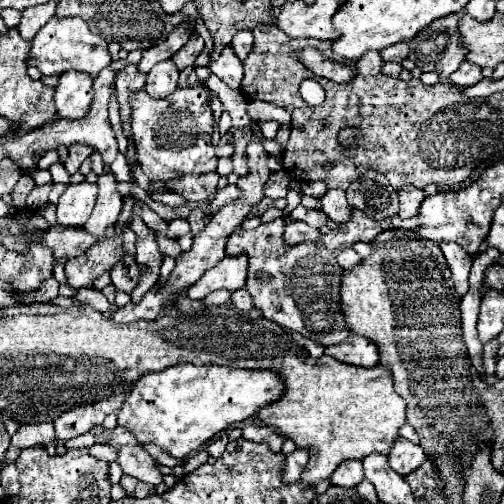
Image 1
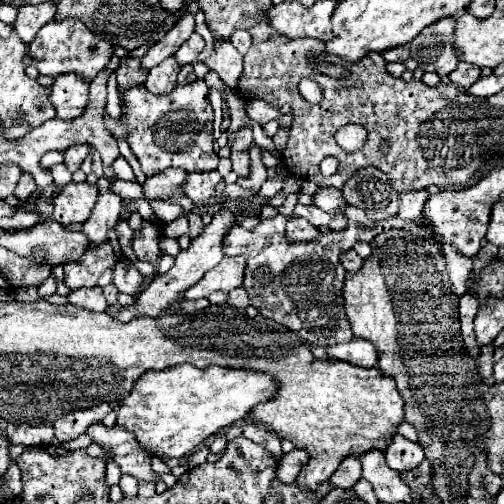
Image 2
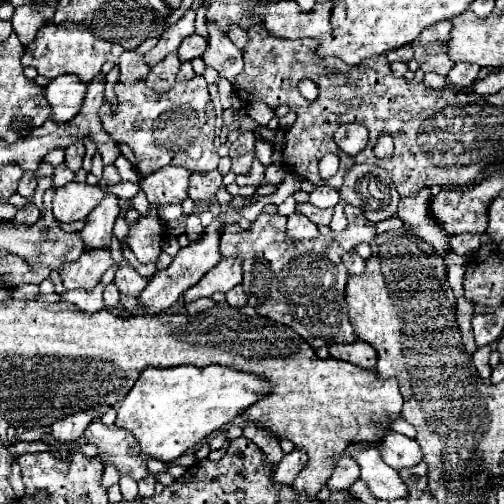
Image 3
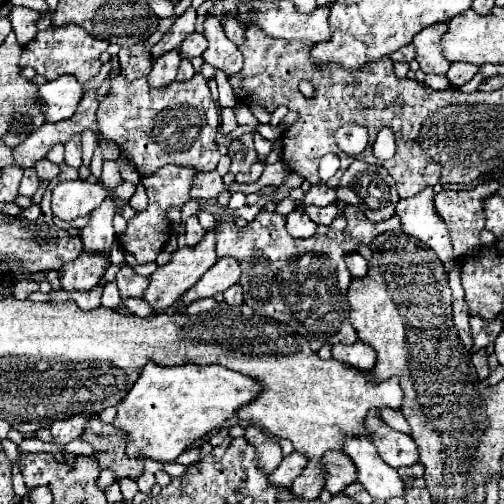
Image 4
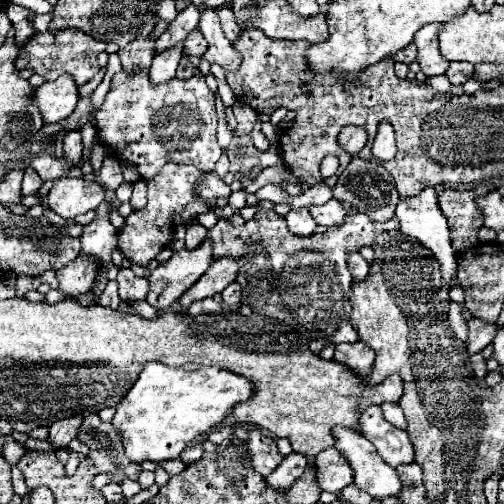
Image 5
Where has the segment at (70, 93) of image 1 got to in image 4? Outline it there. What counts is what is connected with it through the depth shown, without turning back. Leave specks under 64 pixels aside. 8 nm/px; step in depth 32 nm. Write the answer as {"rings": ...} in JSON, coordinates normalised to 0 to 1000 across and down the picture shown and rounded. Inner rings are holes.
{"rings":[[[119,151],[103,163],[91,163],[79,171],[75,183],[79,198],[87,202],[87,226],[95,242],[119,242],[135,238],[143,230],[167,190],[167,171],[147,151]]]}

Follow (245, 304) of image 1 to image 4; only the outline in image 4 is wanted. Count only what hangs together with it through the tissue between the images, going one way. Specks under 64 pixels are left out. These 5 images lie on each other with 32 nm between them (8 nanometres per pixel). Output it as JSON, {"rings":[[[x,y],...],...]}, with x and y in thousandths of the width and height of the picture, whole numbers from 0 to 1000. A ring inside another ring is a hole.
{"rings":[[[464,563],[460,571],[452,571],[448,579],[444,579],[444,599],[448,603],[484,603],[484,591],[480,591],[480,571],[476,571],[476,563]]]}

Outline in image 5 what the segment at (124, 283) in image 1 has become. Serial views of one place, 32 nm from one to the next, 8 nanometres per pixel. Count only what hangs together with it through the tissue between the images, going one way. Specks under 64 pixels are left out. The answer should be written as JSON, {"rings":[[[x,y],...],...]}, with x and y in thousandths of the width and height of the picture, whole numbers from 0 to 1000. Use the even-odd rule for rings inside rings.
{"rings":[[[238,532],[234,548],[234,575],[238,575],[238,591],[246,599],[254,595],[286,595],[296,575],[296,560],[292,552],[270,548],[258,532]]]}

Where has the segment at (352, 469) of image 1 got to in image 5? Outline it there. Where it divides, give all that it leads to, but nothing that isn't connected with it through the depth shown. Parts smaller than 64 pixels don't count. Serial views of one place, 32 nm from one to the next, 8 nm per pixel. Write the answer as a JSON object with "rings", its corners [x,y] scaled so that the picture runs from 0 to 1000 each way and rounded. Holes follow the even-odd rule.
{"rings":[[[651,889],[631,901],[631,944],[635,968],[671,980],[679,968],[698,960],[698,925],[667,889]]]}

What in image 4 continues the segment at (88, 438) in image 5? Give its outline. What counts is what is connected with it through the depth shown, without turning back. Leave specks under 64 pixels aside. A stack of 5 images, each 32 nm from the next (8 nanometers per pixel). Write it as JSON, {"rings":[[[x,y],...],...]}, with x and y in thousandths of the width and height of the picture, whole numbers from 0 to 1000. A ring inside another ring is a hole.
{"rings":[[[183,825],[167,861],[163,861],[167,877],[187,881],[190,889],[190,913],[198,921],[202,933],[222,929],[238,948],[258,944],[262,952],[278,948],[286,940],[286,913],[262,913],[250,905],[250,881],[254,869],[246,865],[246,857],[238,857],[230,845],[222,841],[206,841],[194,825]]]}

